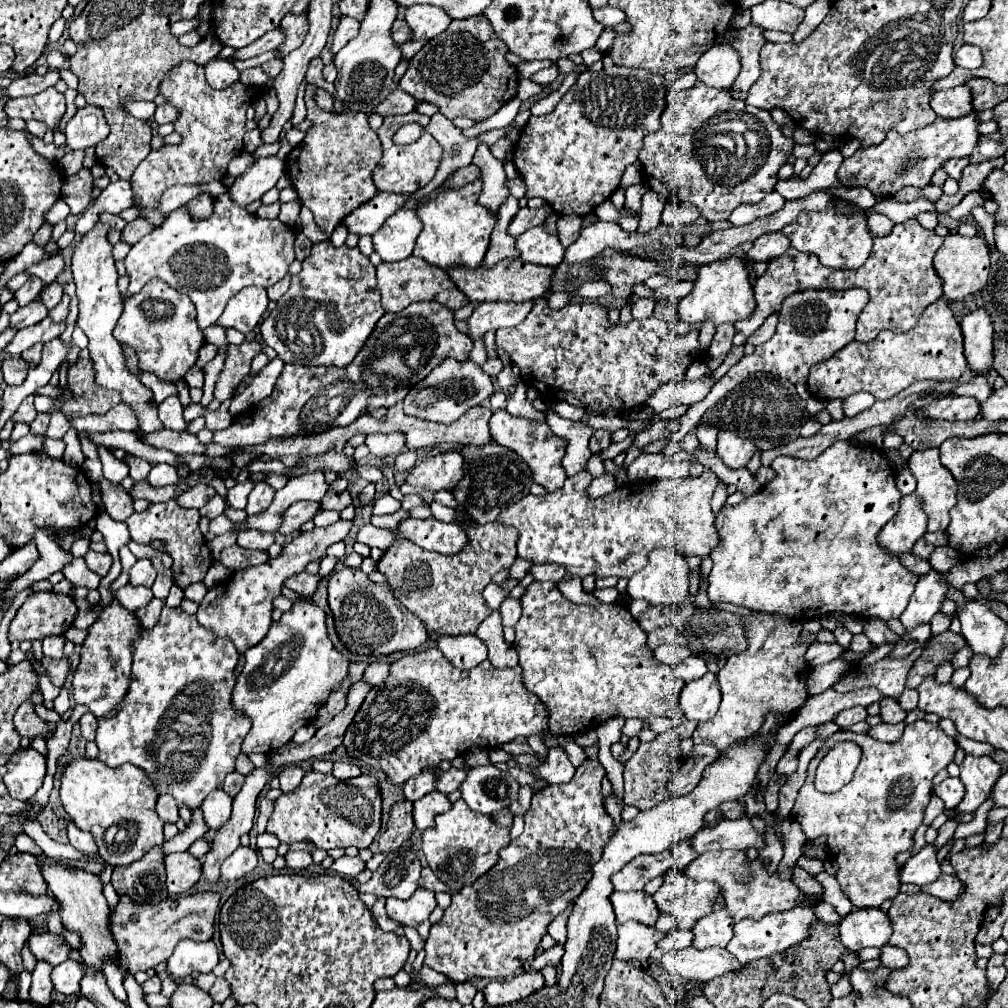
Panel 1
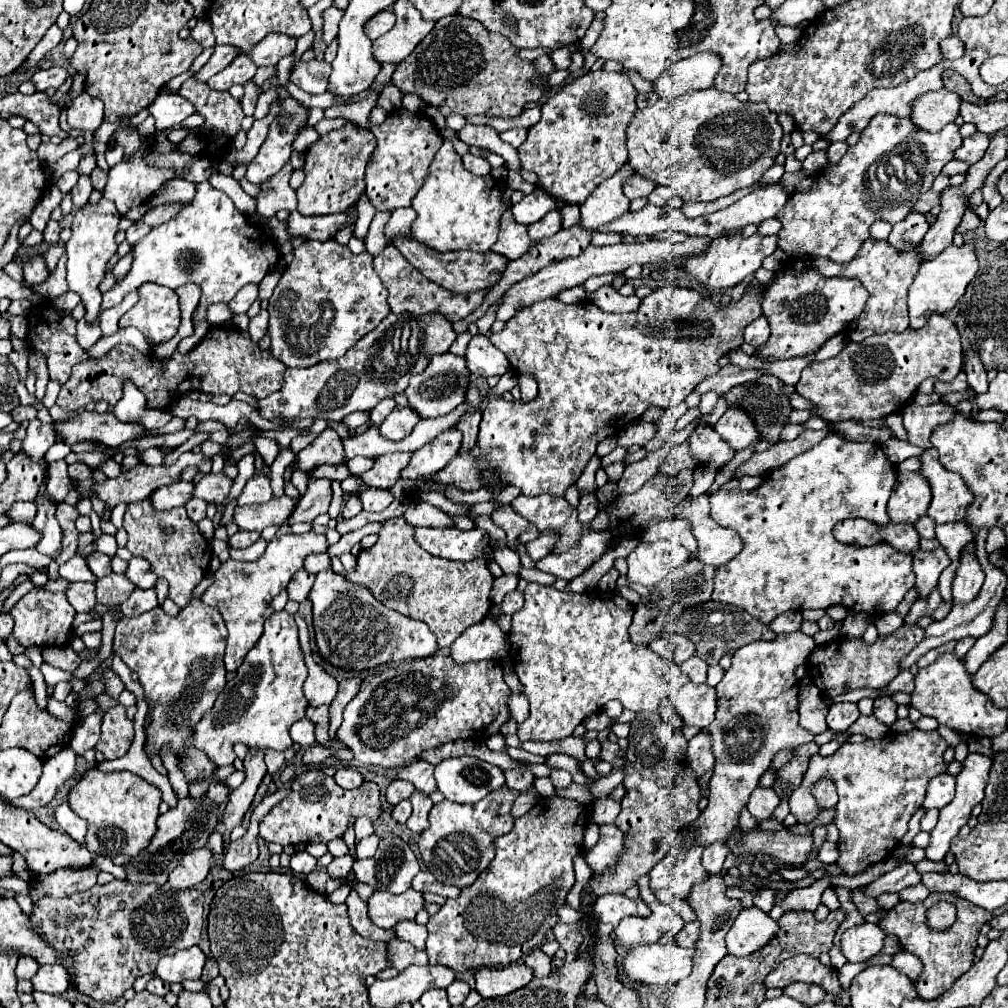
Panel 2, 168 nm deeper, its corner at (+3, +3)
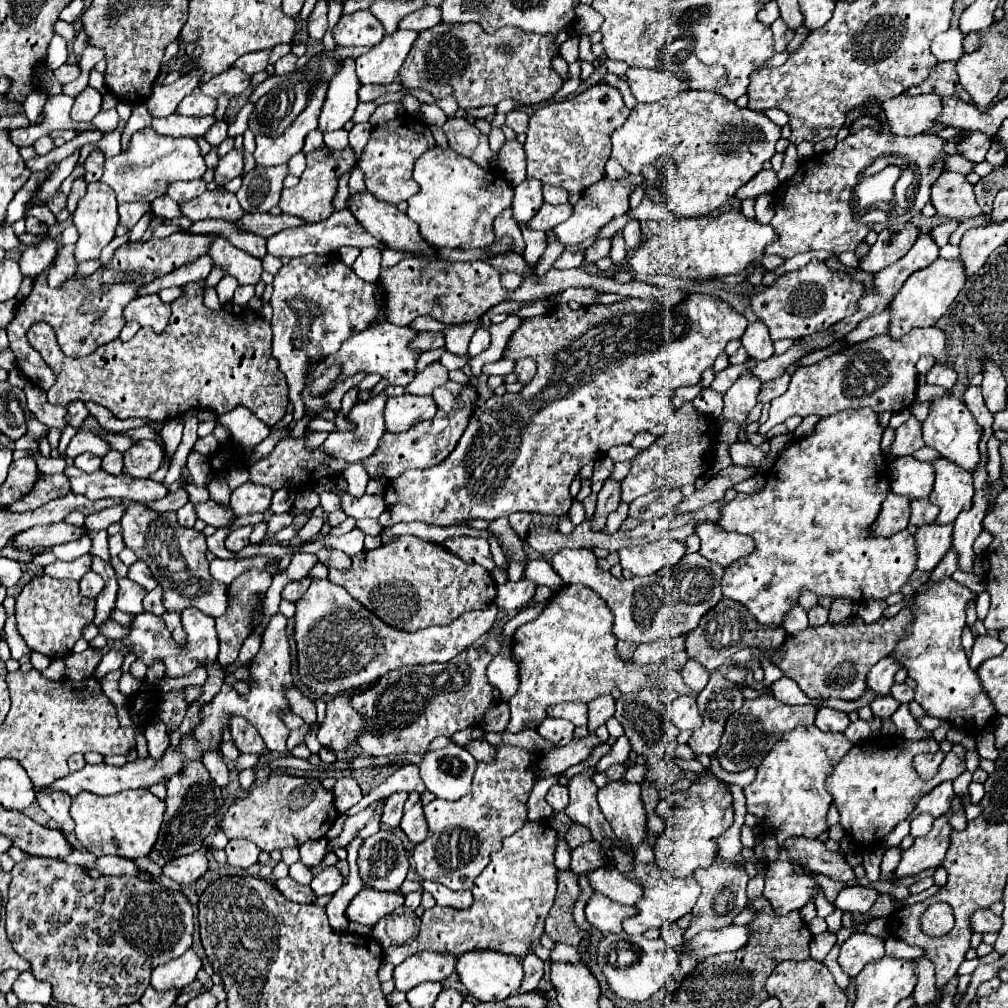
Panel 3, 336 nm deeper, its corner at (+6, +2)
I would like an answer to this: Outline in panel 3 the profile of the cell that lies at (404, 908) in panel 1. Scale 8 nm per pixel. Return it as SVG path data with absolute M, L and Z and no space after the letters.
M362 888L350 902L346 916L348 920L374 926L380 918L394 912L396 908L404 906L404 896L400 892L376 892L372 888Z

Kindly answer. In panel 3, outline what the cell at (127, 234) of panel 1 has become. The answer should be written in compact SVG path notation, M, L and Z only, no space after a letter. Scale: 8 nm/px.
M216 188L212 192L206 192L198 198L192 198L180 204L180 212L192 222L204 220L204 218L224 218L230 222L238 222L246 214L238 204L236 194L224 188Z

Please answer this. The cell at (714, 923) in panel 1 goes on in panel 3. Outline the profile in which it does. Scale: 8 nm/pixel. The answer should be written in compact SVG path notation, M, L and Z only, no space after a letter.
M670 922L670 924L666 924L664 928L662 928L662 938L664 938L664 942L670 946L670 948L674 948L674 946L682 946L682 930L676 926L676 922Z

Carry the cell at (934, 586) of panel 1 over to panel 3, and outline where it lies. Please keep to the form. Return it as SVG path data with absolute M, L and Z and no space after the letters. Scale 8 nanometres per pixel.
M930 524L922 526L916 532L916 570L920 572L930 572L938 562L946 556L950 550L950 534L952 534L952 524L940 526L940 524Z

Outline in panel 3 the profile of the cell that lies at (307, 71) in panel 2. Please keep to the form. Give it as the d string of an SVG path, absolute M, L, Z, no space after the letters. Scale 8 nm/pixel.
M290 52L290 54L286 54L284 58L280 58L278 62L276 62L276 74L278 76L284 76L284 74L290 74L290 72L294 72L296 70L296 62L298 62L298 58Z

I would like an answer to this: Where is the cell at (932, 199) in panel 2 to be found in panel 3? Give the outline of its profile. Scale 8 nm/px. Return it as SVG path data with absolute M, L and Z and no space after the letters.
M942 172L940 178L932 184L932 206L944 218L968 220L982 214L974 198L974 186L964 180L962 174Z

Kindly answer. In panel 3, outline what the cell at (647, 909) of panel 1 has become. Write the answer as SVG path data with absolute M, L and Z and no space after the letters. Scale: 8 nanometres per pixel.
M596 892L594 898L590 898L590 902L586 904L586 920L598 928L604 934L618 934L622 932L622 920L636 916L638 908L636 906L622 906L614 900L610 900L608 896Z

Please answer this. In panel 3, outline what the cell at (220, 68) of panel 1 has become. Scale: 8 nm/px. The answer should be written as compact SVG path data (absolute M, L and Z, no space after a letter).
M230 68L214 78L210 78L208 82L200 84L202 94L218 98L220 94L240 94L250 86L250 76L244 74L240 68Z

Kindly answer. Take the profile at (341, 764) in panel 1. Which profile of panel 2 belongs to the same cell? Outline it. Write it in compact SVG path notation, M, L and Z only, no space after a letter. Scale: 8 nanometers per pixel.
M337 769L337 773L335 773L335 783L337 783L341 789L357 789L357 787L361 787L363 777L361 777L361 773L357 773L355 769Z

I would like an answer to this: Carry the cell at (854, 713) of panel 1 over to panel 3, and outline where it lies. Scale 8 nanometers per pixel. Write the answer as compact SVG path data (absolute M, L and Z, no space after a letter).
M820 708L816 712L816 726L824 732L844 732L850 724L850 718L846 712L832 710L832 708Z

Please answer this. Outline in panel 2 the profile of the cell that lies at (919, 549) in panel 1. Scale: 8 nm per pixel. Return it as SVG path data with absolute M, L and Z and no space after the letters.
M921 517L921 521L917 521L917 525L915 525L915 529L917 529L917 533L921 535L921 537L925 537L925 539L935 539L935 521L931 519L931 517Z

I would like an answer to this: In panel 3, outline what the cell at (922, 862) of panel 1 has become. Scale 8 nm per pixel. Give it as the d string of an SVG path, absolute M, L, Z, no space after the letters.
M850 886L838 894L834 906L844 912L866 912L872 908L878 894L880 892L872 886Z

